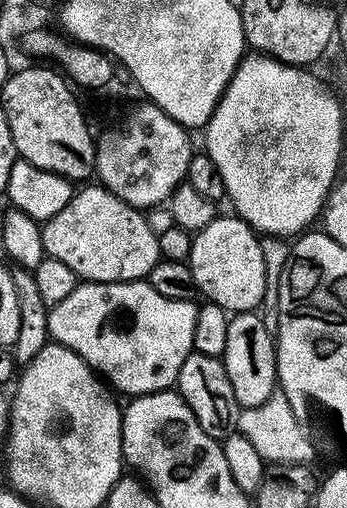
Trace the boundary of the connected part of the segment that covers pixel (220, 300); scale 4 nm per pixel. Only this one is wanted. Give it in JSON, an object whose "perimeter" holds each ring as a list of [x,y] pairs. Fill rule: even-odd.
{"perimeter":[[[237,214],[229,215],[215,215],[208,226],[193,233],[188,265],[195,289],[199,293],[202,291],[209,303],[220,305],[230,314],[252,312],[265,298],[264,248],[258,245],[259,237],[249,224],[243,222]]]}

